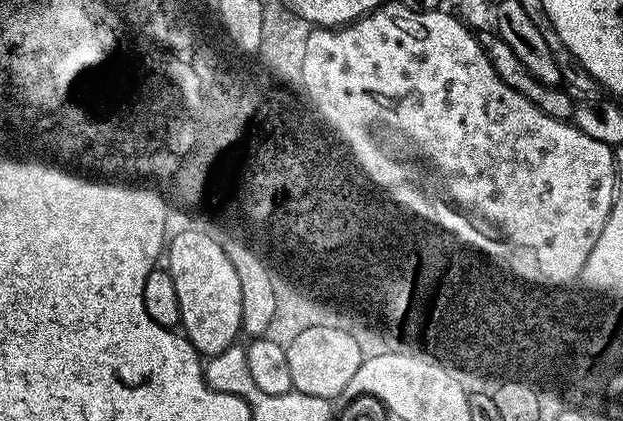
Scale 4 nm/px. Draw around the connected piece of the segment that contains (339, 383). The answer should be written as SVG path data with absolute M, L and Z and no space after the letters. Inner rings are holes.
M317 326L311 331L303 331L288 344L287 349L286 362L293 389L327 401L337 396L345 388L346 382L354 378L354 370L358 370L362 359L358 342L350 334L333 326Z

